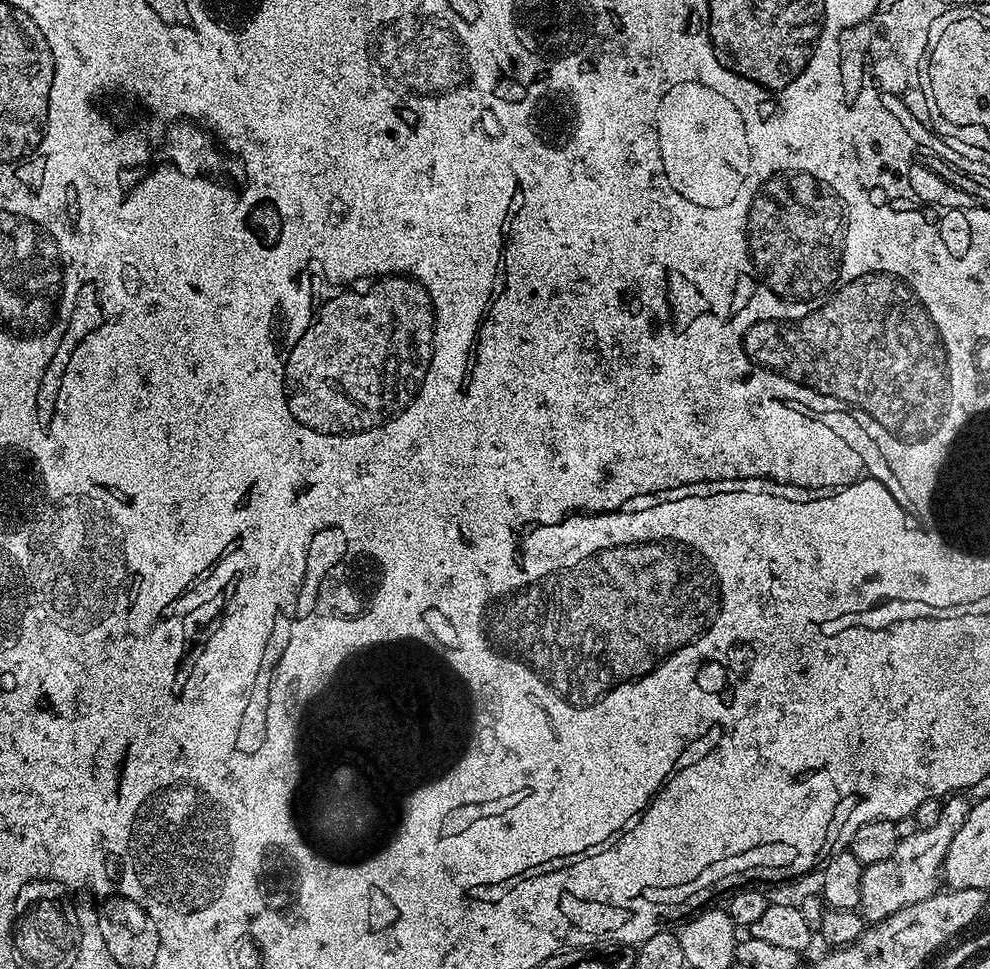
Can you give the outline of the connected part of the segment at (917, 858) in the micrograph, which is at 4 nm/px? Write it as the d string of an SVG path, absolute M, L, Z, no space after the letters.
M952 794L942 803L942 815L934 826L920 828L910 838L900 840L894 854L886 862L874 862L865 867L862 874L861 911L867 921L885 920L906 905L914 906L914 902L922 902L930 898L942 884L942 869L946 850L950 850L950 842L954 842L954 834L962 830L968 820L970 800L964 794Z

